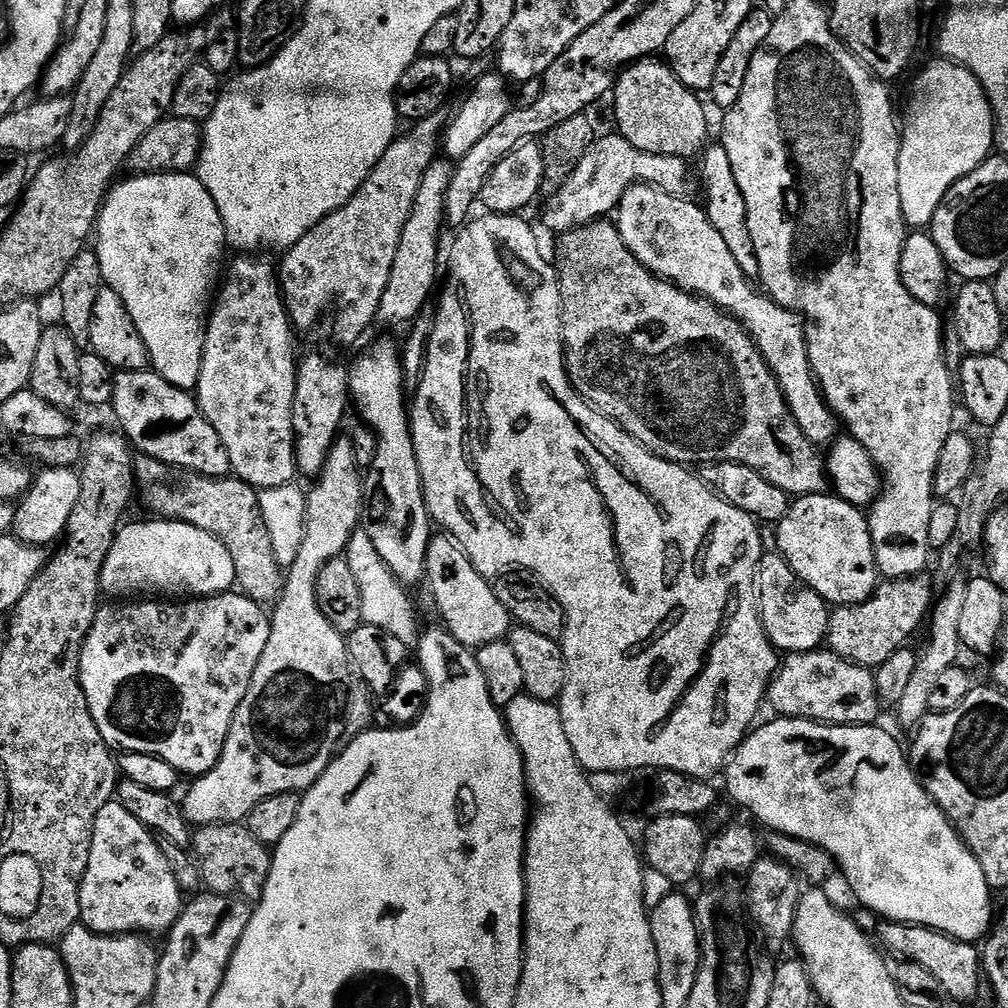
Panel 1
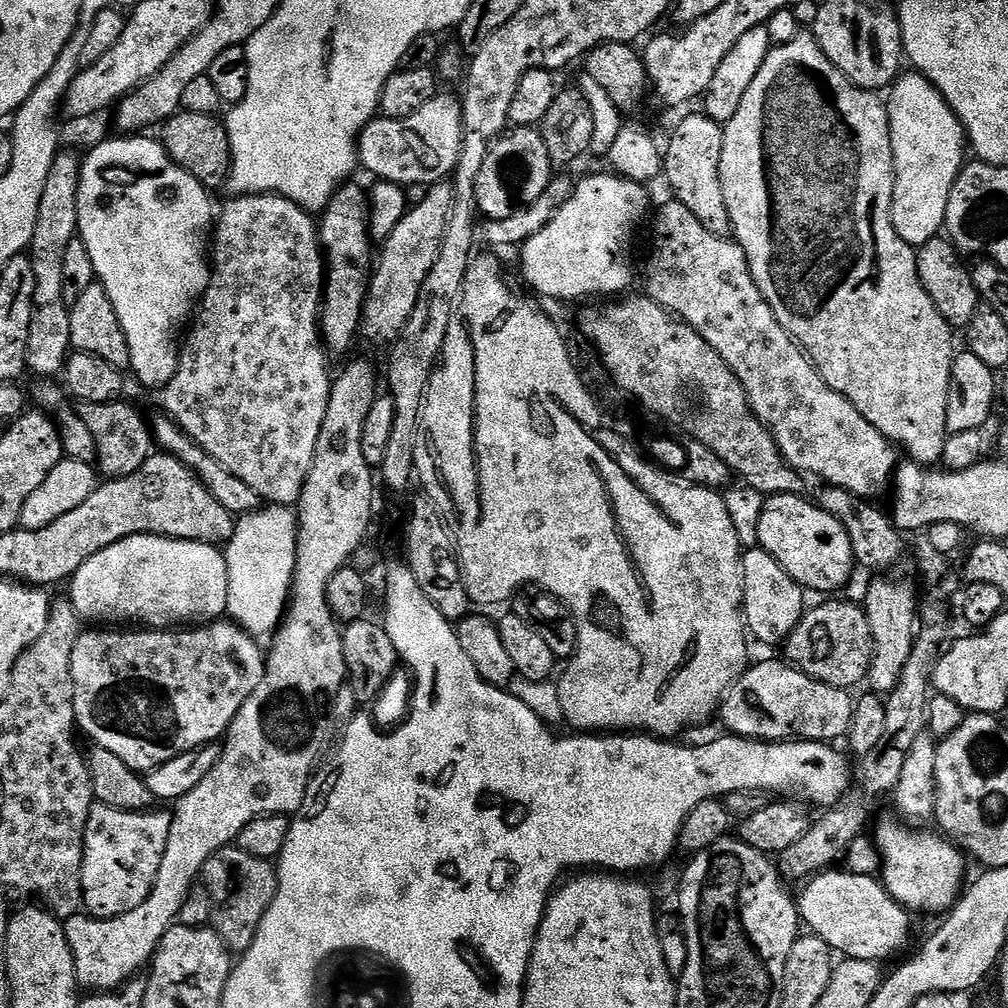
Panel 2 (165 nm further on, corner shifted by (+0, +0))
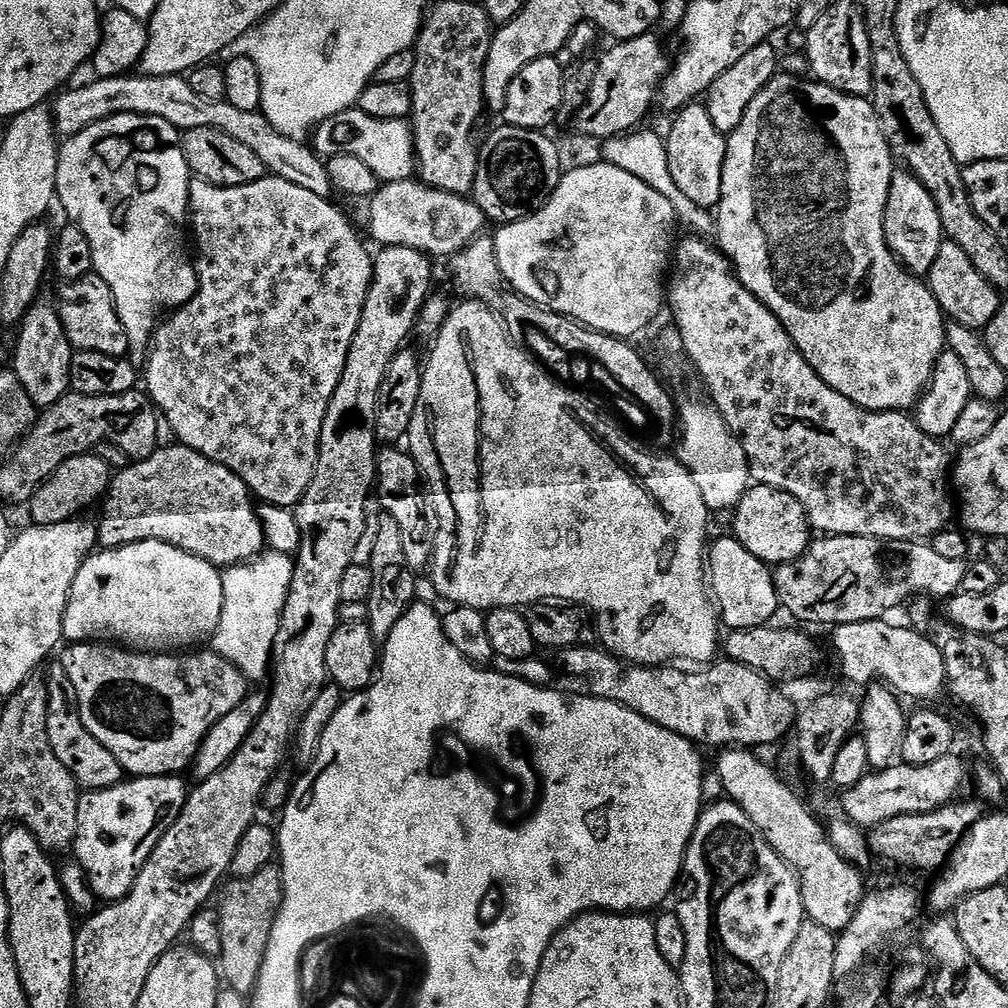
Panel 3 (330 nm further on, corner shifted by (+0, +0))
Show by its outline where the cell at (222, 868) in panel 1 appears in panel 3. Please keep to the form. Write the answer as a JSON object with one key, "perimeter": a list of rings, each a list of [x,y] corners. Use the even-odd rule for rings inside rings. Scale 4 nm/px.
{"perimeter":[[[269,866],[245,880],[229,879],[223,885],[219,900],[222,954],[218,958],[218,971],[233,993],[251,994],[256,991],[272,927],[280,913],[280,903],[284,901],[284,877],[279,867]]]}

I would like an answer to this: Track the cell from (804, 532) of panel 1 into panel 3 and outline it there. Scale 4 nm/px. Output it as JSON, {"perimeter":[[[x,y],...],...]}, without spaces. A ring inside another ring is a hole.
{"perimeter":[[[753,483],[748,492],[736,504],[732,516],[731,535],[735,536],[754,558],[769,566],[788,564],[798,560],[814,539],[808,522],[808,511],[790,494],[765,484]],[[733,515],[733,516],[732,516]]]}

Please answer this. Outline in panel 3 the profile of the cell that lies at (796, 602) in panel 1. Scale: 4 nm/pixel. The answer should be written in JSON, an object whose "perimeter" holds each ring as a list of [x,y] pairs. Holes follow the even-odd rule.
{"perimeter":[[[725,534],[711,541],[706,552],[706,568],[710,573],[710,592],[718,609],[723,627],[728,630],[738,628],[762,628],[773,623],[776,612],[781,611],[776,577],[769,565],[762,563],[735,536]]]}

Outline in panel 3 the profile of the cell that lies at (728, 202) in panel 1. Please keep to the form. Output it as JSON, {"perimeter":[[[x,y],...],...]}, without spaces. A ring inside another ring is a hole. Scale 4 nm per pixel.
{"perimeter":[[[693,102],[675,113],[672,129],[666,132],[666,158],[670,162],[670,178],[690,202],[699,208],[715,209],[722,198],[722,166],[726,162],[728,141],[725,133],[714,126],[707,107]]]}

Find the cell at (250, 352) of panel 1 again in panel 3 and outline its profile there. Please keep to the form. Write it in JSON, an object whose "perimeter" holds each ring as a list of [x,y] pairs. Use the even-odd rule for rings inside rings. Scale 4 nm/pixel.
{"perimeter":[[[271,174],[265,175],[258,182],[229,188],[193,179],[188,186],[188,199],[190,232],[191,235],[192,232],[196,235],[194,263],[200,285],[196,297],[175,309],[152,336],[151,345],[146,352],[146,367],[142,372],[143,383],[144,380],[148,383],[147,395],[156,405],[159,415],[165,416],[170,426],[174,426],[176,439],[185,448],[238,474],[238,478],[242,478],[242,482],[257,501],[295,509],[306,494],[306,486],[310,486],[310,478],[314,478],[314,466],[318,462],[318,446],[322,438],[322,422],[326,422],[330,398],[334,398],[334,390],[338,390],[342,370],[346,370],[350,342],[354,342],[354,334],[362,322],[362,312],[372,285],[373,253],[368,253],[368,248],[364,245],[365,237],[356,233],[347,214],[342,209],[335,208],[332,200],[318,198],[318,194],[310,194],[310,190],[302,190],[302,186],[294,186],[294,182],[286,182]]]}

